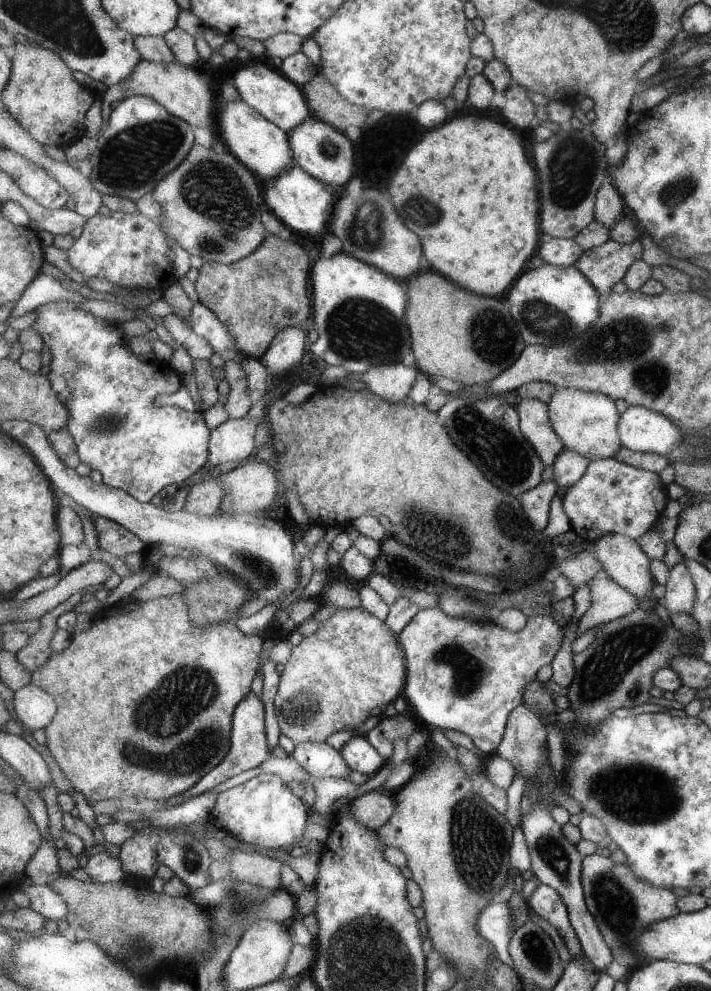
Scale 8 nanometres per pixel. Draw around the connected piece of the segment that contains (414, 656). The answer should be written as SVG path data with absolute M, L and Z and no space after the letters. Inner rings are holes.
M433 607L430 609L421 609L415 618L407 624L407 628L403 632L399 632L399 644L401 649L404 650L408 665L407 665L407 683L403 697L415 707L417 714L422 718L423 723L430 728L450 728L453 730L461 731L469 736L475 746L485 754L492 755L496 752L497 747L500 746L501 741L504 739L504 734L508 725L509 715L512 714L515 708L519 707L524 702L524 694L528 690L528 687L537 678L537 672L545 666L545 664L552 664L555 654L559 652L561 644L563 644L563 630L562 626L559 626L555 622L555 618L550 615L538 614L528 617L526 625L516 632L510 632L509 630L496 626L492 621L479 621L471 617L452 617L447 614L441 607Z

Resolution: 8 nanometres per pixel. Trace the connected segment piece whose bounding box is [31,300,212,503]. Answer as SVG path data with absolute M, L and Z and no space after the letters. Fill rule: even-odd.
M66 300L50 302L36 308L34 312L36 319L31 325L31 328L39 332L39 335L43 339L43 344L48 347L51 353L52 361L47 371L48 377L52 382L52 389L57 393L59 400L65 403L65 406L68 406L70 412L70 421L66 428L71 431L77 443L80 462L88 465L91 470L98 470L104 476L102 480L103 483L126 490L129 494L137 497L137 500L148 503L151 502L165 486L169 486L169 484L173 484L173 482L187 482L193 474L205 466L209 460L209 440L212 435L212 429L207 426L203 412L200 410L187 411L175 405L155 406L155 398L157 398L157 396L161 396L161 394L175 394L175 392L181 388L183 375L179 371L167 363L161 363L156 360L143 362L137 354L126 346L126 338L128 336L125 334L121 325L109 321L107 322L97 316L93 316L91 312L85 312L77 303Z

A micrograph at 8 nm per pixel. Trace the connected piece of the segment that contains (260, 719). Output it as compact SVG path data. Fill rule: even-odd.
M250 692L245 698L237 705L236 714L232 726L232 750L212 771L209 771L197 784L194 784L190 789L187 789L182 795L190 798L203 794L208 790L213 790L215 786L219 786L221 782L227 782L229 778L251 770L255 766L259 766L267 759L271 758L271 750L269 750L269 740L265 734L265 704L263 700Z

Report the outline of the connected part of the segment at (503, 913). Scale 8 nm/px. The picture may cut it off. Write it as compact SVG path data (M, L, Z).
M509 902L490 904L477 921L480 936L491 941L498 950L500 959L511 965L517 972L516 964L509 952L512 936L516 931L513 924L513 912Z

